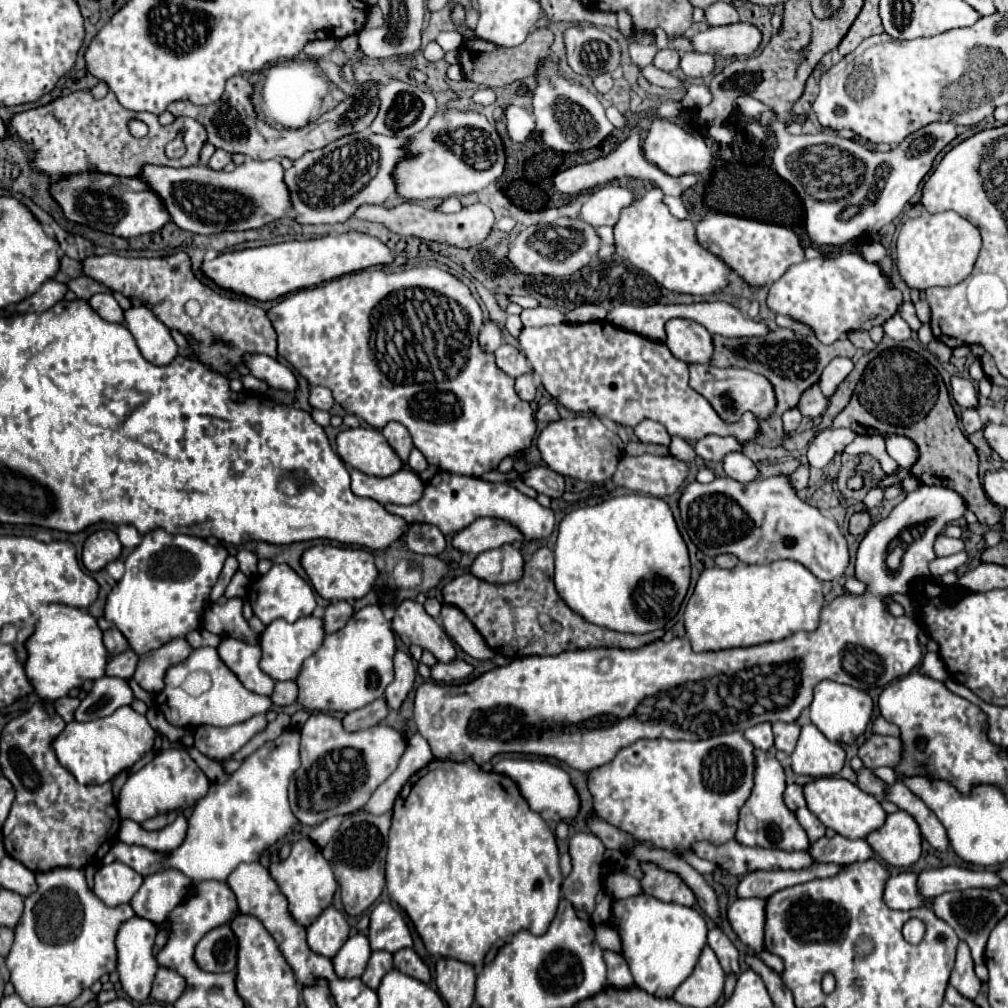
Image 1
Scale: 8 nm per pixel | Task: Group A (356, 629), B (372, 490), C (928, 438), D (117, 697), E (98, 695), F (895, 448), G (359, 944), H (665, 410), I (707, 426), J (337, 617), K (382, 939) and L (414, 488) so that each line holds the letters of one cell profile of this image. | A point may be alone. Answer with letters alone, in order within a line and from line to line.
A
B L
C
D E
F
G
H I
J
K

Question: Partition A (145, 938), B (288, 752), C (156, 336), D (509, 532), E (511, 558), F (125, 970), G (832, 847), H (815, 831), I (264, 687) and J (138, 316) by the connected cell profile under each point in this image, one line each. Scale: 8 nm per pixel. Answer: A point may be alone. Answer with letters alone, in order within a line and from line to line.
A F
B
C J
D
E
G
H
I

